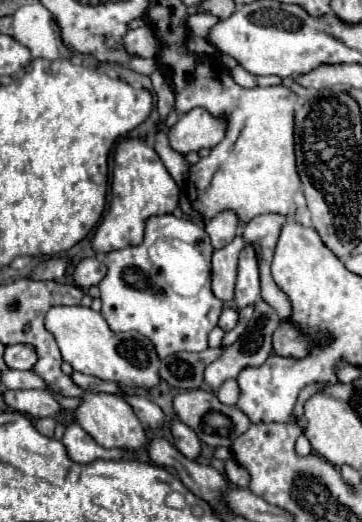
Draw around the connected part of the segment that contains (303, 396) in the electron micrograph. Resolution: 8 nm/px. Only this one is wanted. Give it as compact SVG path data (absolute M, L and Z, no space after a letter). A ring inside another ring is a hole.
M308 384L302 392L300 392L300 396L298 396L298 402L296 402L296 408L294 408L294 416L302 416L302 408L304 408L304 402L312 396L312 394L316 394L318 390L324 390L326 388L326 384Z

